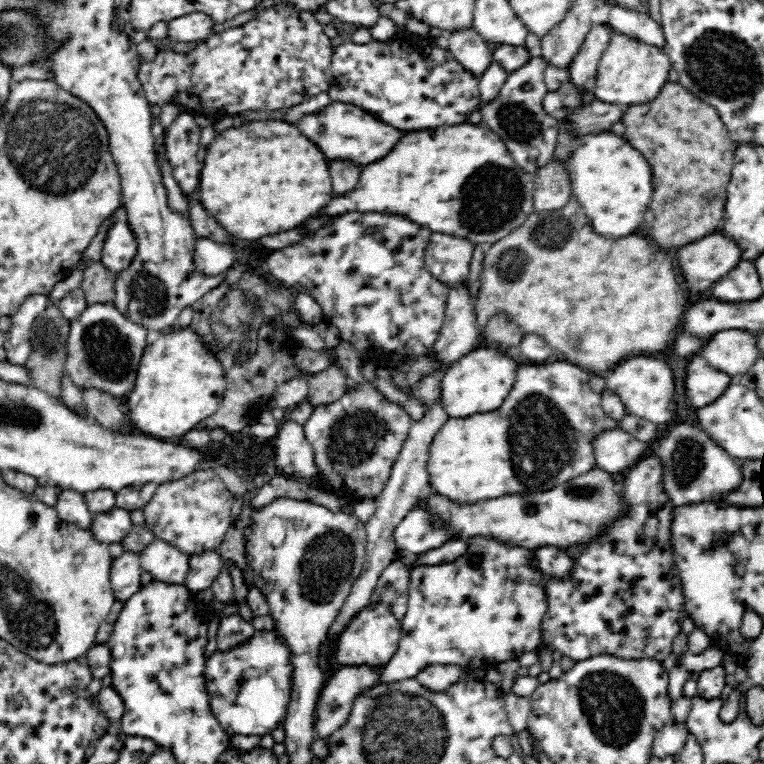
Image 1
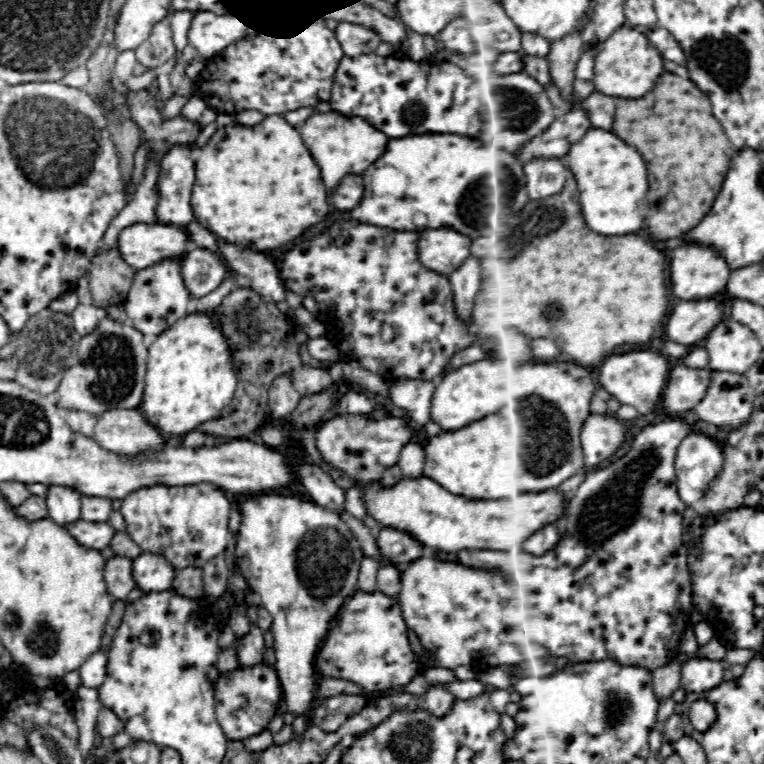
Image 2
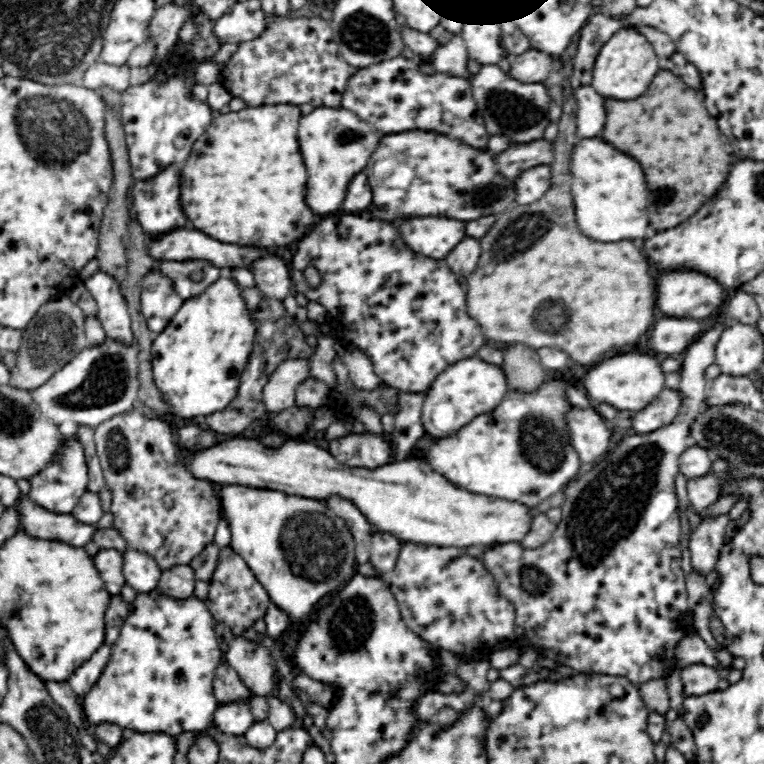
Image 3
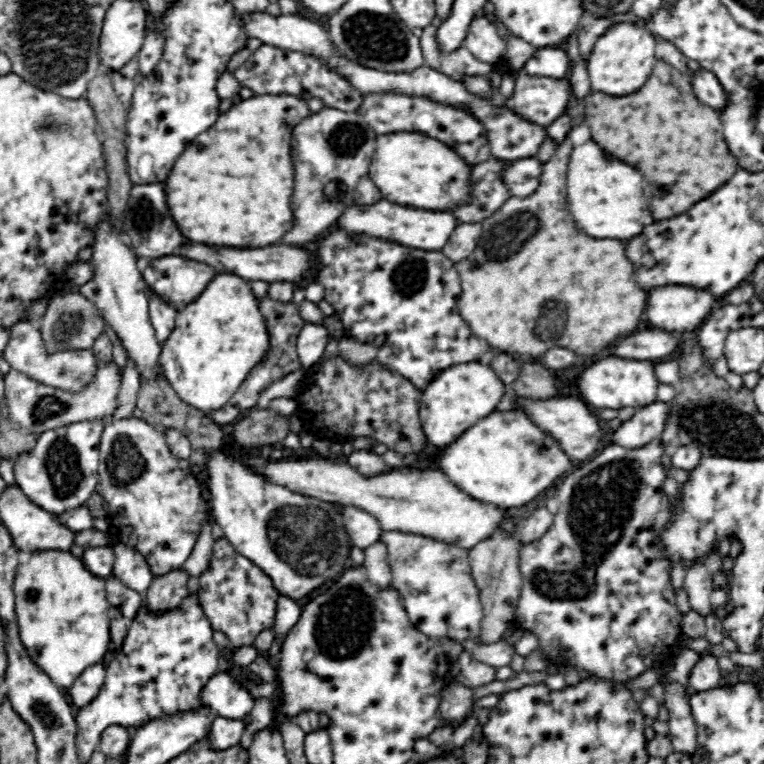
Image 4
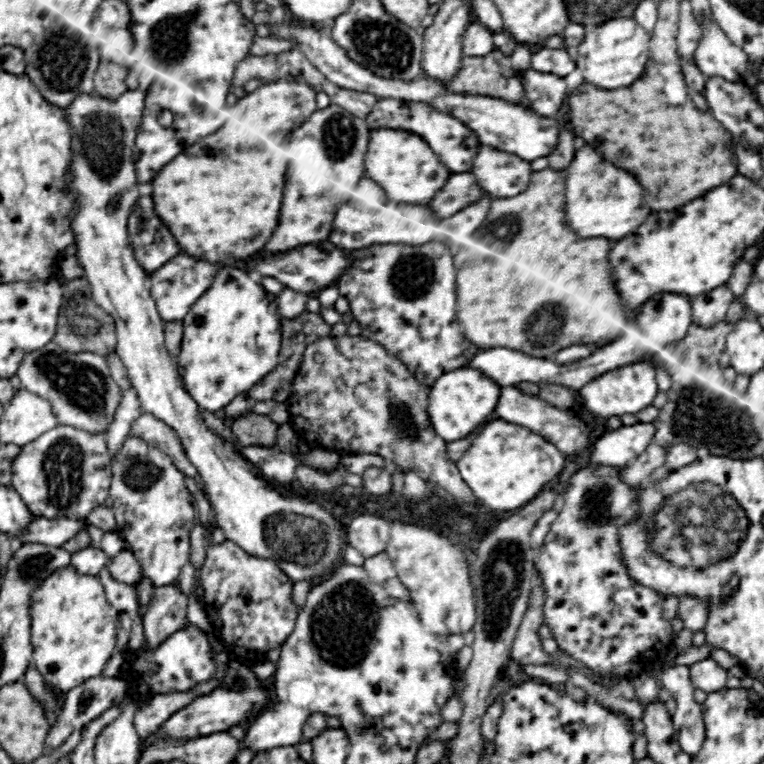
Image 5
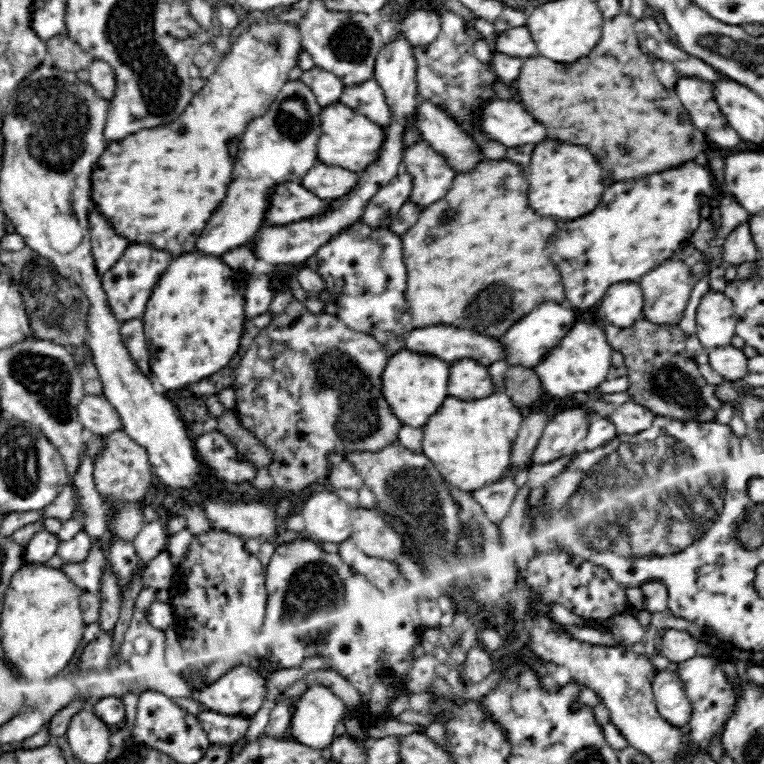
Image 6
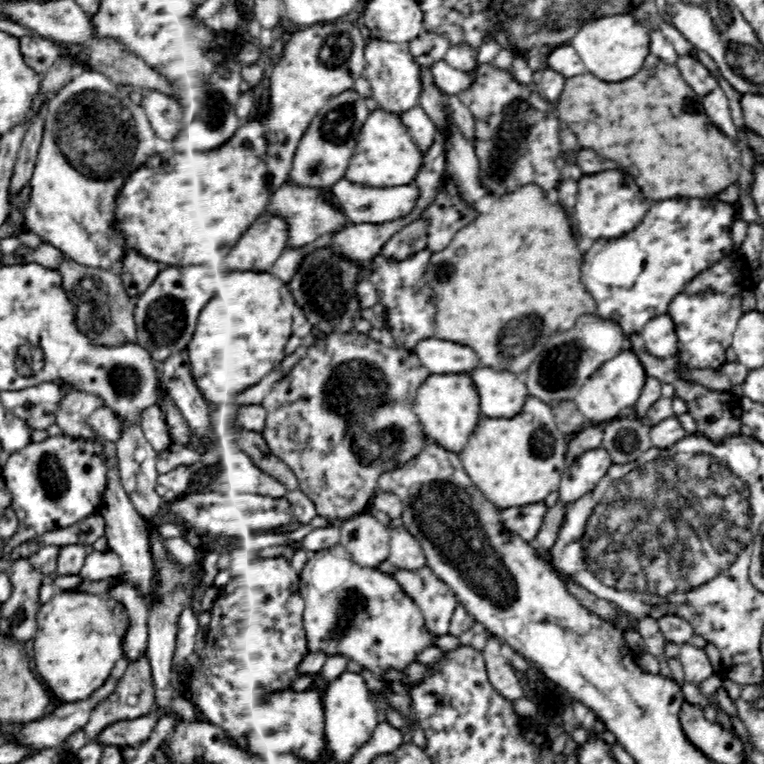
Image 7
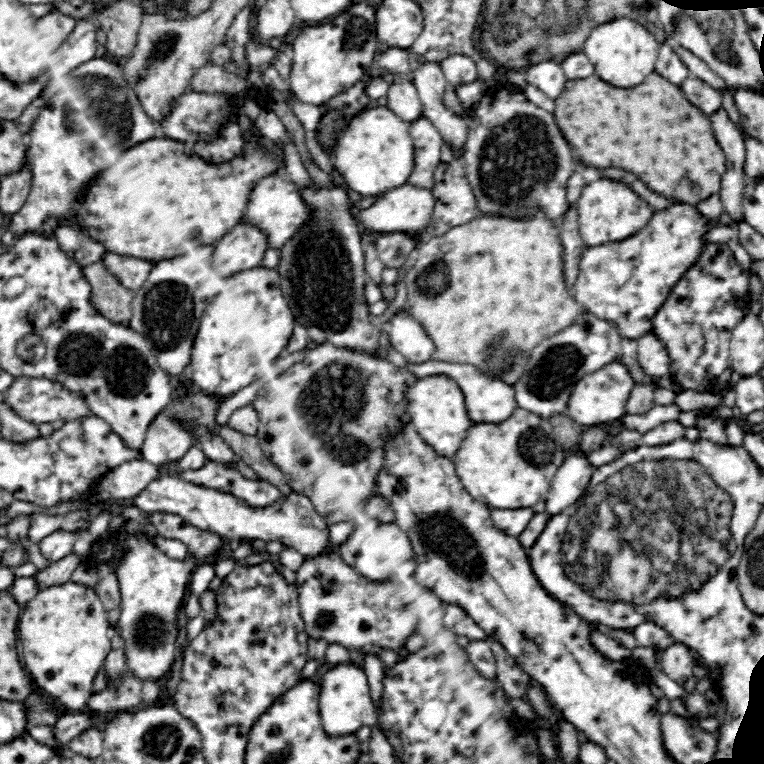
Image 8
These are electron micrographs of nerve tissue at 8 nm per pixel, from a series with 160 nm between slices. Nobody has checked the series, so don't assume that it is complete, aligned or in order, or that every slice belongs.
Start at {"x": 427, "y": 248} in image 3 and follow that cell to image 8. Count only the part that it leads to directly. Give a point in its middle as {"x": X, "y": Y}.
{"x": 276, "y": 205}

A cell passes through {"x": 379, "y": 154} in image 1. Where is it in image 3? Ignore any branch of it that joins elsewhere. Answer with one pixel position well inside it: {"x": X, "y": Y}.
{"x": 337, "y": 145}

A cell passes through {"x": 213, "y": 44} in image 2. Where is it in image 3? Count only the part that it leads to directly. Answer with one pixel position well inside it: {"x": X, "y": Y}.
{"x": 243, "y": 22}

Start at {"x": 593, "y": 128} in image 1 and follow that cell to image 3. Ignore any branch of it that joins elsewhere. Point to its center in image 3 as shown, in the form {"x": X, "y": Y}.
{"x": 519, "y": 157}

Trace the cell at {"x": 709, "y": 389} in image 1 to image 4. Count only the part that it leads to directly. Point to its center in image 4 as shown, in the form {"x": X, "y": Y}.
{"x": 648, "y": 424}

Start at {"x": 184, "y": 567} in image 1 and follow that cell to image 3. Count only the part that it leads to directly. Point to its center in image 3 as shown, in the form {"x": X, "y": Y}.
{"x": 141, "y": 571}

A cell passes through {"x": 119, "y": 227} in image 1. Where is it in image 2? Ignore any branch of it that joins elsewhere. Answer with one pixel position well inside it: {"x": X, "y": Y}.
{"x": 141, "y": 246}

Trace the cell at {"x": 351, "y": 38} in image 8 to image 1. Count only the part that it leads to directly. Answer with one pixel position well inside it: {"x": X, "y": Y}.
{"x": 265, "y": 178}

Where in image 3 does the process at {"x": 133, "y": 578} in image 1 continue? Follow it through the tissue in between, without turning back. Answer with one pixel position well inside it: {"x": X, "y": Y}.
{"x": 109, "y": 562}

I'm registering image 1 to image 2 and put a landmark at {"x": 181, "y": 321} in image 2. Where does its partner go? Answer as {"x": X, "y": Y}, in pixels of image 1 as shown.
{"x": 180, "y": 316}

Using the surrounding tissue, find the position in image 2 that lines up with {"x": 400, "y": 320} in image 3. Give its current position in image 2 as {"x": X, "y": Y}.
{"x": 401, "y": 325}

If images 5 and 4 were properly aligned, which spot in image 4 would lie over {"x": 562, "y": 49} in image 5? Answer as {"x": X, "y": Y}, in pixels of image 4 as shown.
{"x": 565, "y": 51}

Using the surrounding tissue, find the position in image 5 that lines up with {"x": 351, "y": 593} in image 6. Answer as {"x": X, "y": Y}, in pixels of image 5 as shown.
{"x": 388, "y": 613}

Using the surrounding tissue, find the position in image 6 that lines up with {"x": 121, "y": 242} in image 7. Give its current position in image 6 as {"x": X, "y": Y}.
{"x": 78, "y": 226}

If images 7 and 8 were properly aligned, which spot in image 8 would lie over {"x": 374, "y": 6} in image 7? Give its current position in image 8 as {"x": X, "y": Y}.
{"x": 380, "y": 3}

